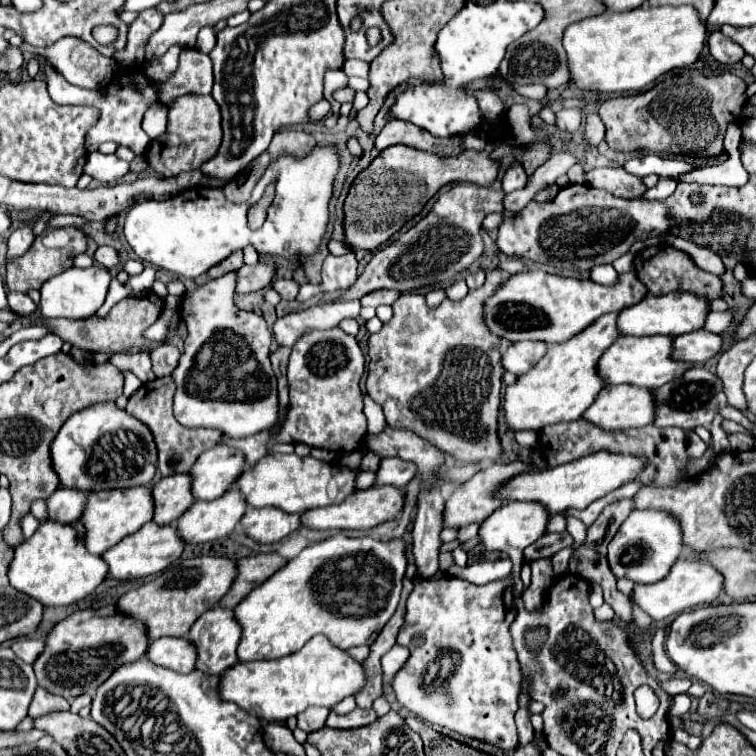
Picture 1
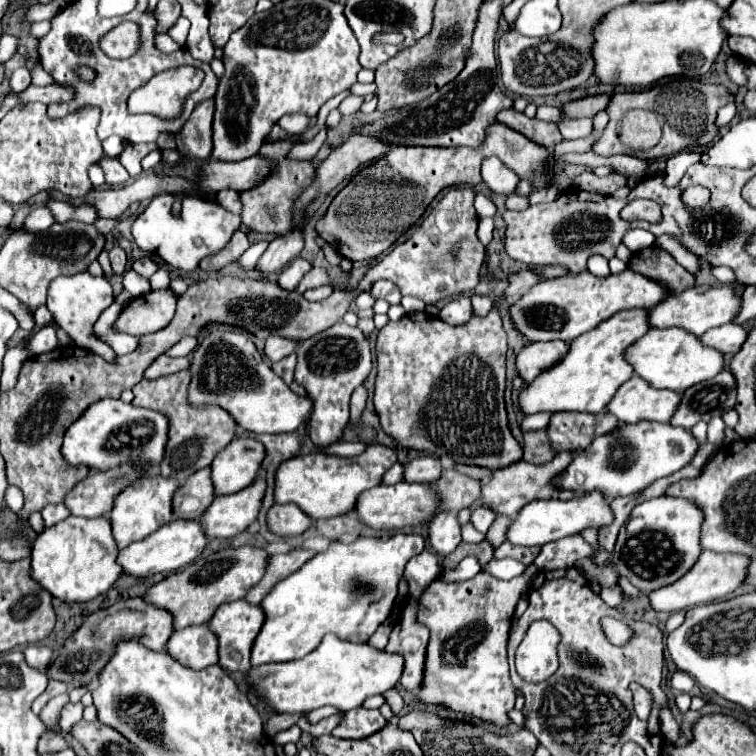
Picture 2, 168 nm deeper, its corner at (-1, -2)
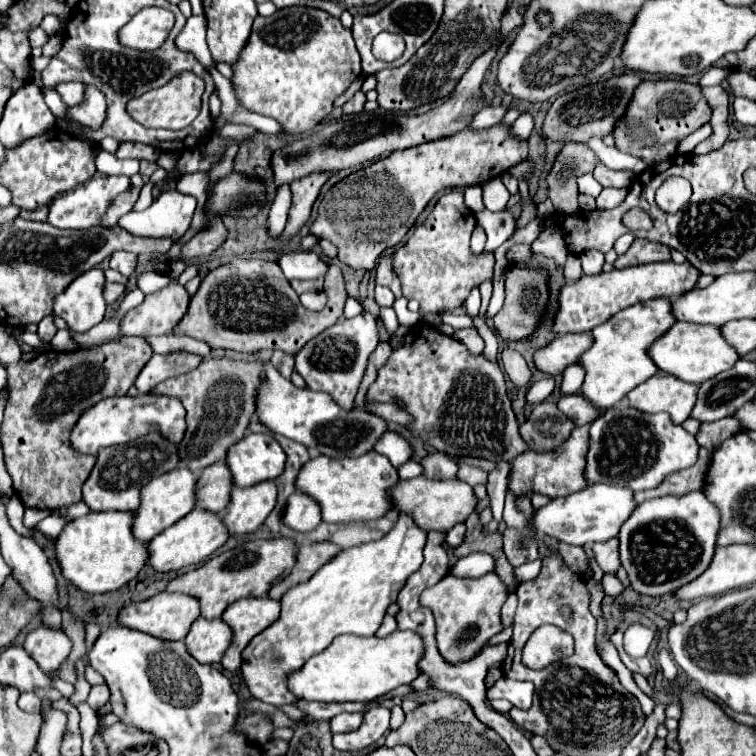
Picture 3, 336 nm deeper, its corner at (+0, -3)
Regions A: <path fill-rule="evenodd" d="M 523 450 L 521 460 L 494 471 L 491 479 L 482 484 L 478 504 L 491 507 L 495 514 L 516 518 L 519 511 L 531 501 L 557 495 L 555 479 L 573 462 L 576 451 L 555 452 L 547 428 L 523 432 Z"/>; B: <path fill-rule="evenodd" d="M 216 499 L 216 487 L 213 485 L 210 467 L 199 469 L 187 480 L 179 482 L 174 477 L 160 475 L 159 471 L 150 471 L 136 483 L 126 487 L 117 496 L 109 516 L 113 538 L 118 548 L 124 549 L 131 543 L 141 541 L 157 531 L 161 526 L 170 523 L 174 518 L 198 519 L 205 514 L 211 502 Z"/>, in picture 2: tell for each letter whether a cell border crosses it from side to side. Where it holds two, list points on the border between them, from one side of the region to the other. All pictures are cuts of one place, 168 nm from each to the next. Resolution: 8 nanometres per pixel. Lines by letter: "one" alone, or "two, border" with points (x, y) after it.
A: two, border (556, 452), (552, 459), (544, 463), (537, 464), (522, 458)
B: two, border (180, 482), (172, 497), (174, 517)

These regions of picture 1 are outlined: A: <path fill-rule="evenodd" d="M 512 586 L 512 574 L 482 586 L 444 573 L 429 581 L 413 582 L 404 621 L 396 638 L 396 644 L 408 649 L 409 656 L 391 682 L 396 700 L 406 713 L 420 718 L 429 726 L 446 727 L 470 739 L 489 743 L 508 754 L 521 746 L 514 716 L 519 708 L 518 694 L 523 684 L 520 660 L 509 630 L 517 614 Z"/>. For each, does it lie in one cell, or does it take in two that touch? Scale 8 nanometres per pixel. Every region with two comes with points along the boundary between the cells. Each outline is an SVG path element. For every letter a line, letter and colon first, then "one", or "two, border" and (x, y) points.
A: one

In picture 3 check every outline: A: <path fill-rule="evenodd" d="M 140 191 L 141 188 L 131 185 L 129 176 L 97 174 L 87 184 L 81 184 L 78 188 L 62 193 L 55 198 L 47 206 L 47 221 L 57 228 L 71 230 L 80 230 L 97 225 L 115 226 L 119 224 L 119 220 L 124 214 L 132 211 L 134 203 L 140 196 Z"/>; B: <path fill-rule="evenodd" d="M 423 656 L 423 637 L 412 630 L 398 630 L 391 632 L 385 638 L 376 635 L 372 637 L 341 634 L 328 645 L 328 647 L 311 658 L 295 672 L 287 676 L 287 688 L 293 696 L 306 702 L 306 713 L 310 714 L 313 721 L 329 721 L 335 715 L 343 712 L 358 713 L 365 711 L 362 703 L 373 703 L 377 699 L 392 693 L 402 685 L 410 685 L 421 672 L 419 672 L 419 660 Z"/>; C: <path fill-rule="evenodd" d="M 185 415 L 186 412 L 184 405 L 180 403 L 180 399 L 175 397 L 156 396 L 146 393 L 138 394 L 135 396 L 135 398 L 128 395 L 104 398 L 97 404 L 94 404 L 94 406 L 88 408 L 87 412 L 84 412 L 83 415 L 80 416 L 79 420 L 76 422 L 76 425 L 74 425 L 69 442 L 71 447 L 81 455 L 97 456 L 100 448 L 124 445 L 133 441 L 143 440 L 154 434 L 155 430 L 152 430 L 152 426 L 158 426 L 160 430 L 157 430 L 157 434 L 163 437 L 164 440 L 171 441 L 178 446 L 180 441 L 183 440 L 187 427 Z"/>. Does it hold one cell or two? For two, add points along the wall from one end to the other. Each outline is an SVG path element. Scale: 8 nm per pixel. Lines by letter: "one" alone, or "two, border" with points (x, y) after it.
A: two, border (130, 186), (117, 194), (107, 204), (104, 213), (99, 219), (99, 224)
B: two, border (314, 702), (358, 701), (361, 703)
C: one

